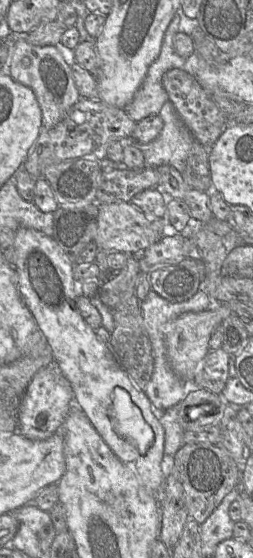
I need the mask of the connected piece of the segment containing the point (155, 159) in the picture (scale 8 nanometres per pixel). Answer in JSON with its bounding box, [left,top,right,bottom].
[140,101,208,173]

